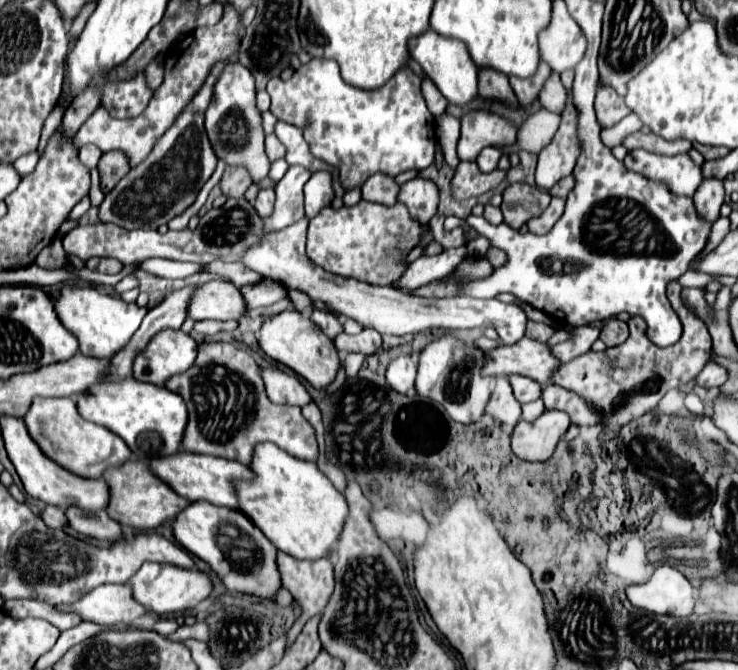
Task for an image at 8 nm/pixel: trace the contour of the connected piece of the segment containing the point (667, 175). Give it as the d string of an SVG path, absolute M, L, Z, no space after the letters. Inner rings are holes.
M633 149L625 157L625 167L631 169L631 171L635 171L635 173L641 173L645 177L665 181L673 189L673 193L679 193L679 195L685 195L685 197L693 197L695 189L699 187L699 181L703 179L701 167L697 167L687 153L679 153L679 155L667 157L667 155L651 153L651 151L645 151L645 149Z

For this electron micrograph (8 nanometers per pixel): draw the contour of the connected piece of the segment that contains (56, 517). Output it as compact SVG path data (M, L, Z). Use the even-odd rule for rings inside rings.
M47 505L43 511L41 511L41 519L51 527L51 529L61 529L67 525L67 517L63 513L63 509L55 507L55 505Z

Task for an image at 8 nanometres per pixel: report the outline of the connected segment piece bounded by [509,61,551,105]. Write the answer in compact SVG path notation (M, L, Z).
M539 61L539 69L535 71L533 77L527 77L527 79L511 77L509 83L511 83L511 87L513 87L519 103L523 103L523 105L531 103L531 101L539 95L539 91L541 91L541 87L543 87L545 79L549 77L549 73L551 73L551 67L549 67L545 61Z

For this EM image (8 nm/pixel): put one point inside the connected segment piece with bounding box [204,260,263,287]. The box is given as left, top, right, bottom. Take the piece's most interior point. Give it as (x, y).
(237, 273)

